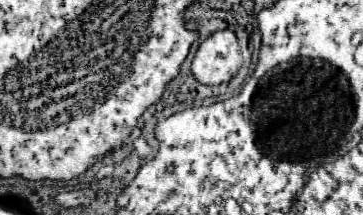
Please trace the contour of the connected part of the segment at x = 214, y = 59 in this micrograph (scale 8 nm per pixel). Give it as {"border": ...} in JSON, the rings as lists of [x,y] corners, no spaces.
{"border":[[[230,29],[216,31],[200,43],[194,61],[192,75],[202,85],[228,83],[242,65],[242,53],[236,35]]]}

